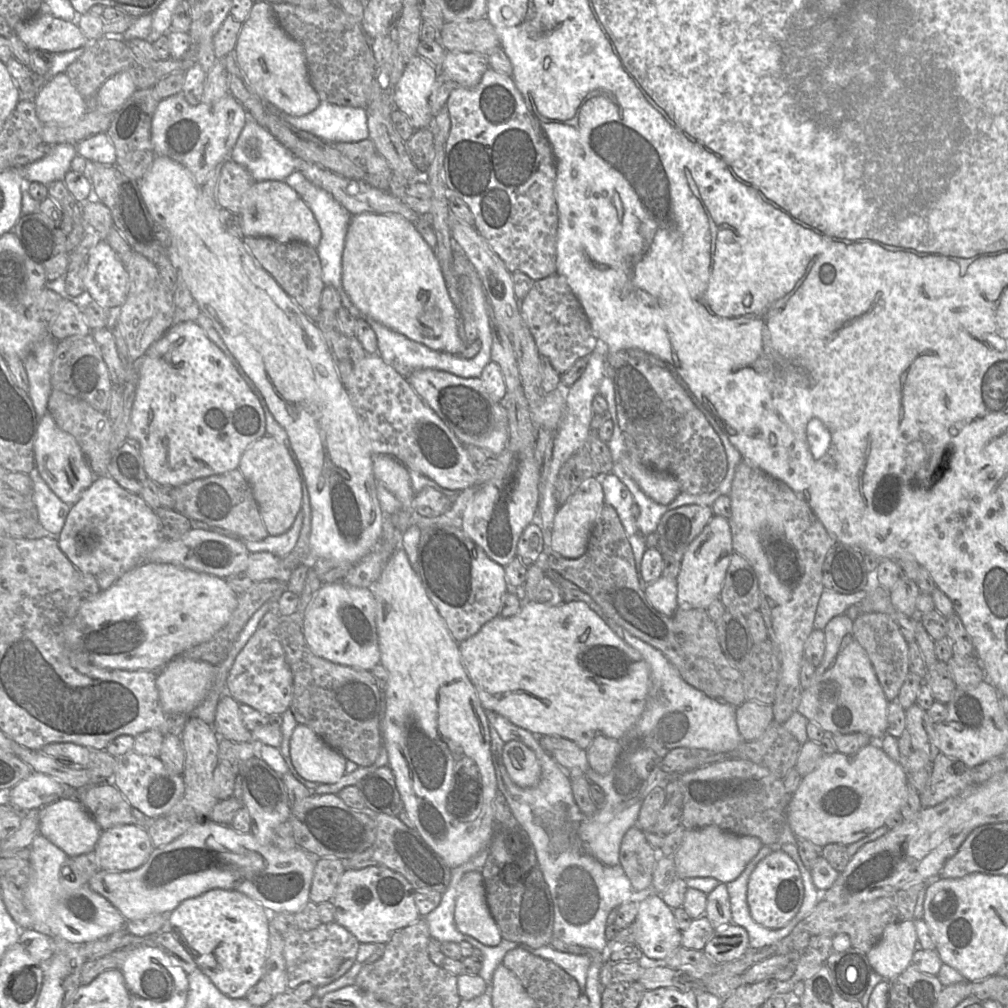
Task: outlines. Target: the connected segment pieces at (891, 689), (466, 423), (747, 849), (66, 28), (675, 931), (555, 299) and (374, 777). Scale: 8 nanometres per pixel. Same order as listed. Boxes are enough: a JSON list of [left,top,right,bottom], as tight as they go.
[[853,613,910,702],[408,369,508,457],[673,825,763,883],[13,13,90,53],[635,894,682,960],[519,274,598,375],[356,765,404,816]]

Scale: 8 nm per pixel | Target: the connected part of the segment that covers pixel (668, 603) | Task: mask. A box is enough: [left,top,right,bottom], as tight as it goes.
[644,577,678,617]

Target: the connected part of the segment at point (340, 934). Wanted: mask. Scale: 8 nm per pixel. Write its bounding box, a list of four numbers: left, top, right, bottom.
[283,922,360,990]

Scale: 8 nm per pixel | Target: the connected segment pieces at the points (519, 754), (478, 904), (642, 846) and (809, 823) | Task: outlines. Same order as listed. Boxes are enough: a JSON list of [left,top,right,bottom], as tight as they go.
[[503,741,541,788],[454,872,501,946],[619,825,656,891],[787,741,907,848]]

